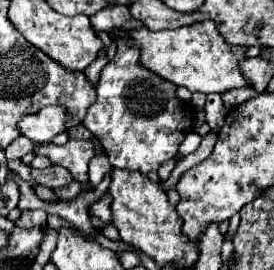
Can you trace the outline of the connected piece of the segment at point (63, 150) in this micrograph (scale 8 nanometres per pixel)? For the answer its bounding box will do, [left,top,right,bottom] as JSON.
[37,137,101,183]

